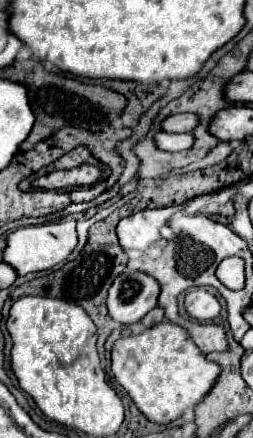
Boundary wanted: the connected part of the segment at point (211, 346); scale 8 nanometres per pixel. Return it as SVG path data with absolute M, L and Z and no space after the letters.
M185 318L185 322L175 322L175 324L183 326L189 332L189 336L193 338L193 342L197 344L197 348L203 354L227 348L225 330L219 328L219 326L215 326L215 324L199 324L199 322L189 320L189 318Z

